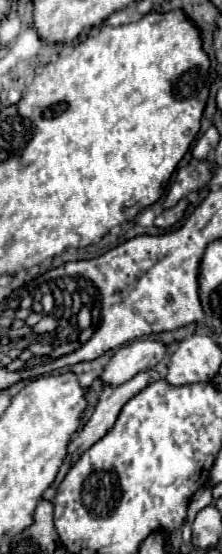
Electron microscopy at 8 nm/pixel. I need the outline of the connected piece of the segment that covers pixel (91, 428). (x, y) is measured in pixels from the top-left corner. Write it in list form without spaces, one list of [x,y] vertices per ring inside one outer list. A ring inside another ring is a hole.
[[[149,369],[141,371],[133,379],[129,379],[127,383],[117,385],[115,389],[111,389],[107,397],[101,397],[101,401],[95,407],[93,417],[83,425],[81,431],[77,431],[73,435],[73,439],[71,439],[71,443],[67,447],[67,457],[65,457],[65,461],[63,461],[63,465],[61,465],[59,473],[57,473],[57,479],[55,479],[53,487],[57,487],[63,481],[63,477],[71,469],[71,465],[81,457],[81,453],[85,453],[91,445],[95,445],[115,425],[123,405],[129,399],[133,399],[139,391],[143,391],[149,385],[151,379],[159,379],[159,377],[161,375],[157,371],[153,371],[153,369],[151,371]]]

